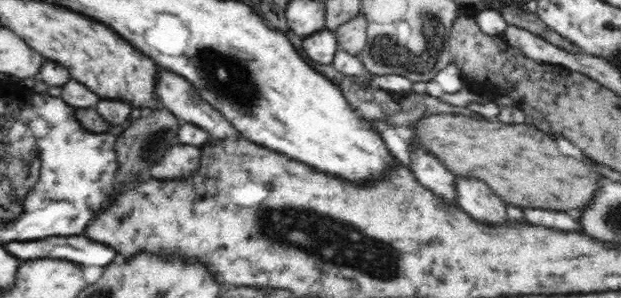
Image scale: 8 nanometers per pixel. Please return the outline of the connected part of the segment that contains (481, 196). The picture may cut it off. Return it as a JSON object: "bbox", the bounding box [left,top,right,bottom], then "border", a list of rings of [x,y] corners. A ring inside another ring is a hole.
{"bbox":[456,176,508,223],"border":[[[456,176],[456,203],[480,223],[508,223],[505,201],[502,201],[486,183],[473,177]]]}

